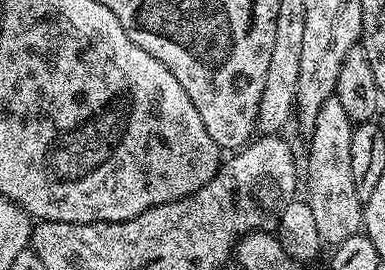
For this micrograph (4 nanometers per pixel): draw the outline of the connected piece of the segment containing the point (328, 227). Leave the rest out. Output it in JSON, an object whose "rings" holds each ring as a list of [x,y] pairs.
{"rings":[[[334,96],[319,108],[315,128],[307,138],[309,175],[303,178],[303,194],[311,208],[311,217],[319,228],[322,243],[329,248],[343,244],[343,240],[363,230],[363,200],[359,192],[355,192],[355,180],[351,177],[351,136],[354,125],[344,111],[343,104],[339,104]]]}

